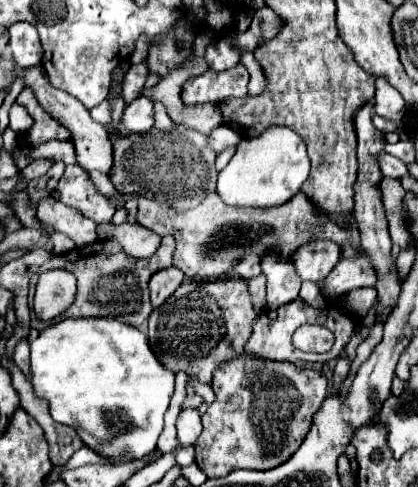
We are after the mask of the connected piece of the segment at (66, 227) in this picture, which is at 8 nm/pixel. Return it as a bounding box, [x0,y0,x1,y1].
[36,196,96,246]

